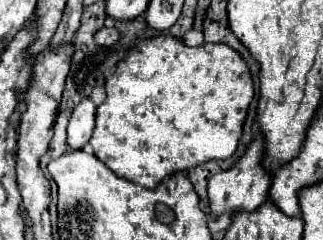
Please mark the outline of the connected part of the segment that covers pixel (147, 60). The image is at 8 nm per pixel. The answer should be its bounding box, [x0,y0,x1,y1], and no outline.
[68,35,254,189]

